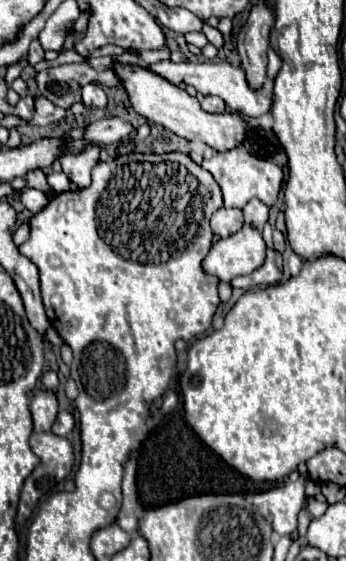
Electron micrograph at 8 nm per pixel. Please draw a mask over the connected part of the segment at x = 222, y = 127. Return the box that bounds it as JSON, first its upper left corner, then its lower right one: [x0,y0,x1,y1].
[115,66,249,152]

